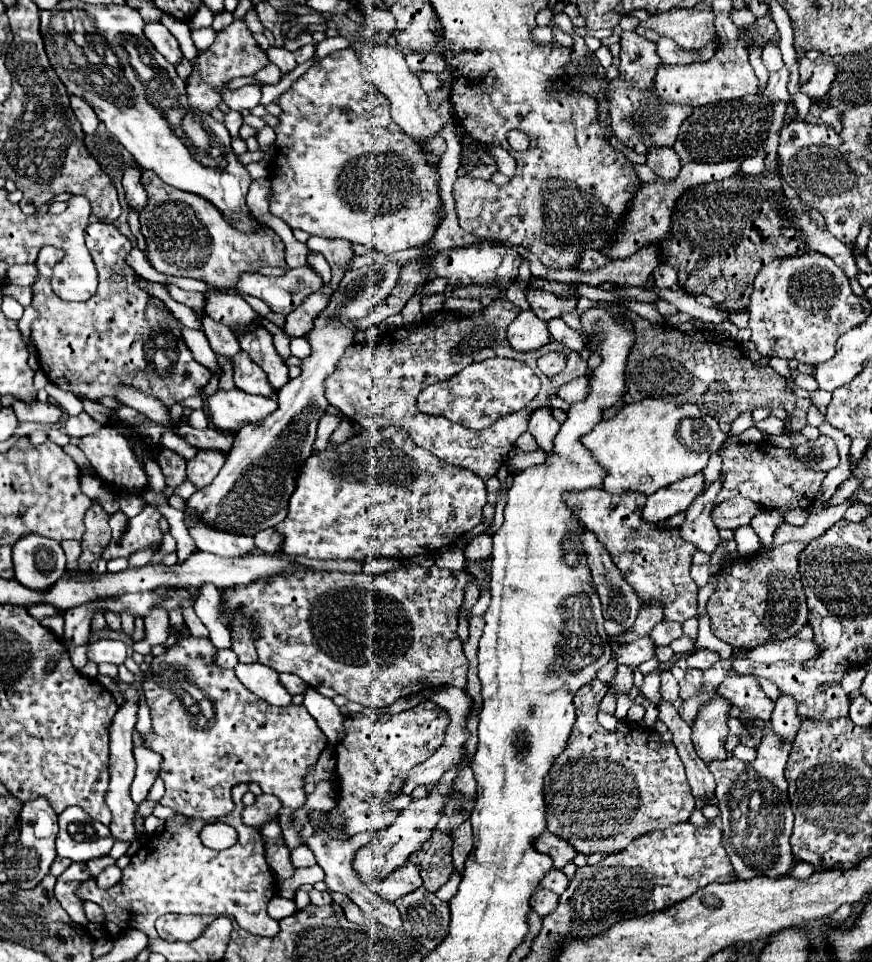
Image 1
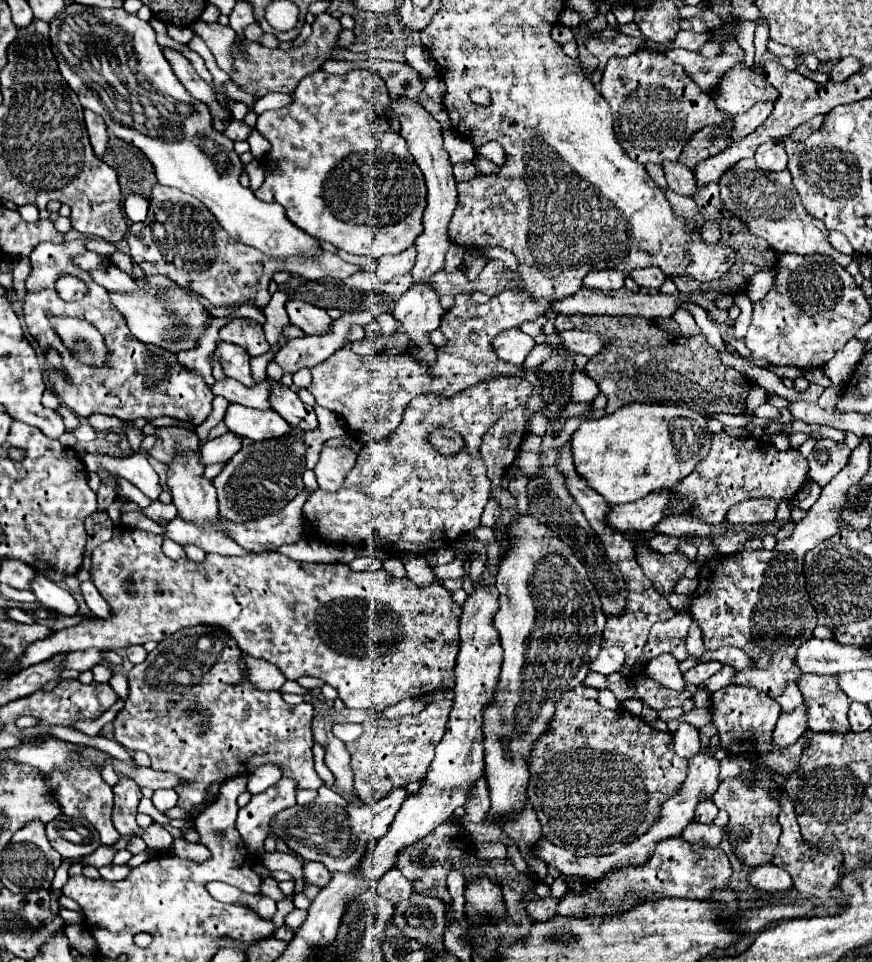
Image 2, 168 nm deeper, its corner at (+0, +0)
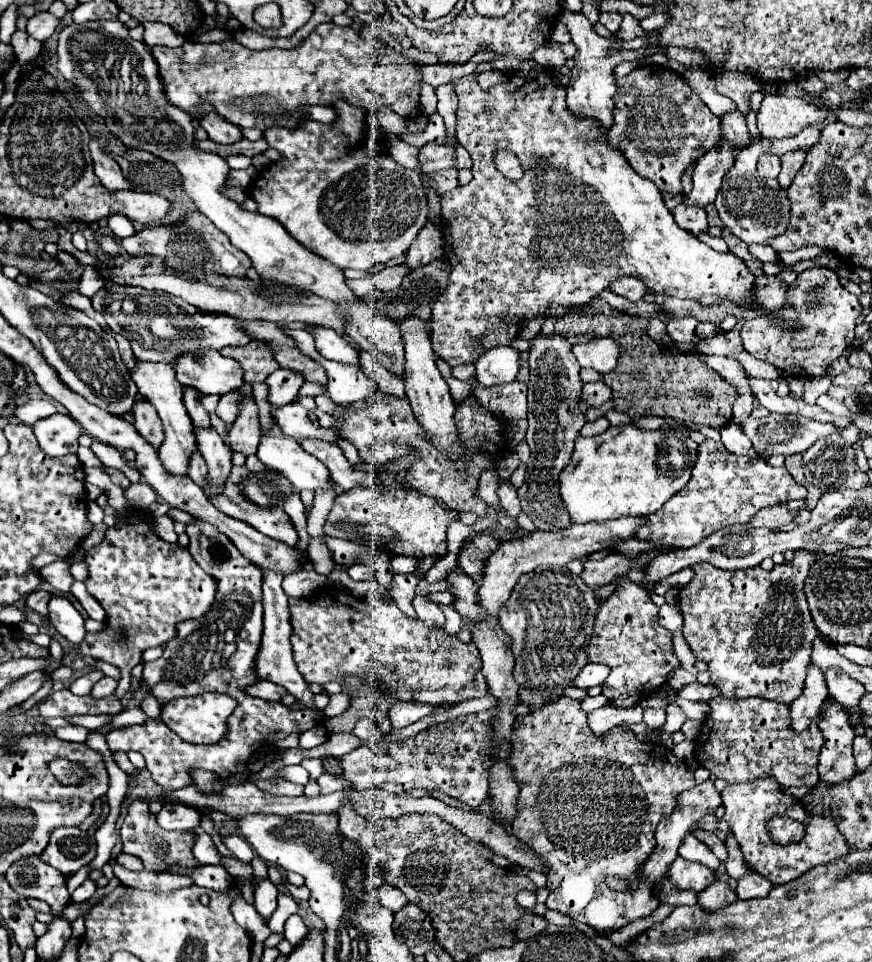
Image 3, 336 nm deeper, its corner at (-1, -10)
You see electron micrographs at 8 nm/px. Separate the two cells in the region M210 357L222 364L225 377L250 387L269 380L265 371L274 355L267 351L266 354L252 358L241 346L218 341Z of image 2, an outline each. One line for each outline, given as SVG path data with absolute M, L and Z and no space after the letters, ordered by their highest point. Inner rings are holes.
M218 341L215 351L210 354L211 360L222 364L225 377L241 382L244 386L253 386L252 369L250 367L250 355L245 349L223 341Z
M267 351L266 354L262 354L261 356L256 356L256 358L250 357L250 367L255 385L269 380L265 371L267 369L267 363L270 362L272 358L274 358L274 355L270 351Z

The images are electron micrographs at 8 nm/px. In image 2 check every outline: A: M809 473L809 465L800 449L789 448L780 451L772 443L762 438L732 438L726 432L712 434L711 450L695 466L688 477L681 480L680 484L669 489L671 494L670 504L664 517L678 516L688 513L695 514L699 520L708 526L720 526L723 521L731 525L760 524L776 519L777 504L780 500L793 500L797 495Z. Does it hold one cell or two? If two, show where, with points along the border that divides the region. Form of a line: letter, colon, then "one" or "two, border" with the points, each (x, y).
A: two, border (777, 503), (771, 497), (744, 499), (737, 502), (725, 514), (726, 520)

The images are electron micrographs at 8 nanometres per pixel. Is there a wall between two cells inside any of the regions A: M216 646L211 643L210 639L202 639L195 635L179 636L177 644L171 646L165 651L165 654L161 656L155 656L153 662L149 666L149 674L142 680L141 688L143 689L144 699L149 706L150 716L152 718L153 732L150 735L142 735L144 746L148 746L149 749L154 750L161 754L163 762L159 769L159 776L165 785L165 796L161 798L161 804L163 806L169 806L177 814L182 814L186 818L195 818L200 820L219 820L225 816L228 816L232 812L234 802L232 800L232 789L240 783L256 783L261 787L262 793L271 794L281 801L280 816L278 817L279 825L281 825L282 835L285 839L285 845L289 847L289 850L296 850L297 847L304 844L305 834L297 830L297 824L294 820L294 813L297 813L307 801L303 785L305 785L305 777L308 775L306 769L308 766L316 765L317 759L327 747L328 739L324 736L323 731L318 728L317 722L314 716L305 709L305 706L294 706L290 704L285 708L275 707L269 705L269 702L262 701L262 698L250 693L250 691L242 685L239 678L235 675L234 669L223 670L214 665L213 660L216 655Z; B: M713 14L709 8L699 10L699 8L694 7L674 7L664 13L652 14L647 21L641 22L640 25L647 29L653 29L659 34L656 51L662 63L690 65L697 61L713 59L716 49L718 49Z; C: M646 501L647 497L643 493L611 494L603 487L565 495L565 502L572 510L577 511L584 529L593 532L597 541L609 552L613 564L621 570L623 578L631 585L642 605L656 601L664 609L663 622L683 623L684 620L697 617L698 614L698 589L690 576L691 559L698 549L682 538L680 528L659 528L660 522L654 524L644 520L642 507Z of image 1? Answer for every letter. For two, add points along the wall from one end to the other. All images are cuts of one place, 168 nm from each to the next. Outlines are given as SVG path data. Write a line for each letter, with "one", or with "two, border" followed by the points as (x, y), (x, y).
A: one
B: two, border (660, 37), (670, 37), (680, 47), (688, 50), (698, 50), (709, 42), (716, 42)
C: one

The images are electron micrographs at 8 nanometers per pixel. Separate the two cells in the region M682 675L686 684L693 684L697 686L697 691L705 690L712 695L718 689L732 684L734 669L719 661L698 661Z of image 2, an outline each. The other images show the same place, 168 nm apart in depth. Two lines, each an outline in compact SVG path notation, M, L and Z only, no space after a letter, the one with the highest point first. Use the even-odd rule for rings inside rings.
M698 661L693 668L683 672L682 675L686 684L698 686L716 672L720 672L723 665L719 661Z
M723 665L723 668L720 672L716 672L713 676L710 676L709 679L702 682L702 684L698 684L698 690L705 690L710 695L715 693L718 689L721 689L724 686L728 686L728 684L732 684L731 679L734 676L734 669L730 666Z

